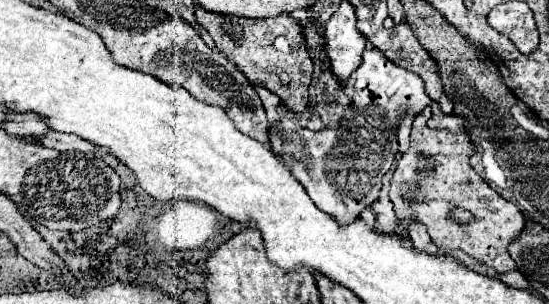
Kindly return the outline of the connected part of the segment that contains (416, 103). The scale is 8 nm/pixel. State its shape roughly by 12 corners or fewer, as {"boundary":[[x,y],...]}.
{"boundary":[[364,51],[340,127],[268,129],[318,209],[350,223],[378,199],[418,75]]}

